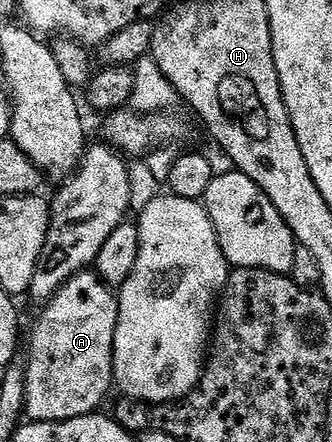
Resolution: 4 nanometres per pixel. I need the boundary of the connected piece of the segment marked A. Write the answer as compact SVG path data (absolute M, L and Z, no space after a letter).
M89 269L75 275L39 311L28 339L28 363L23 364L27 418L34 423L61 423L93 414L114 387L112 354L120 312L117 292Z

